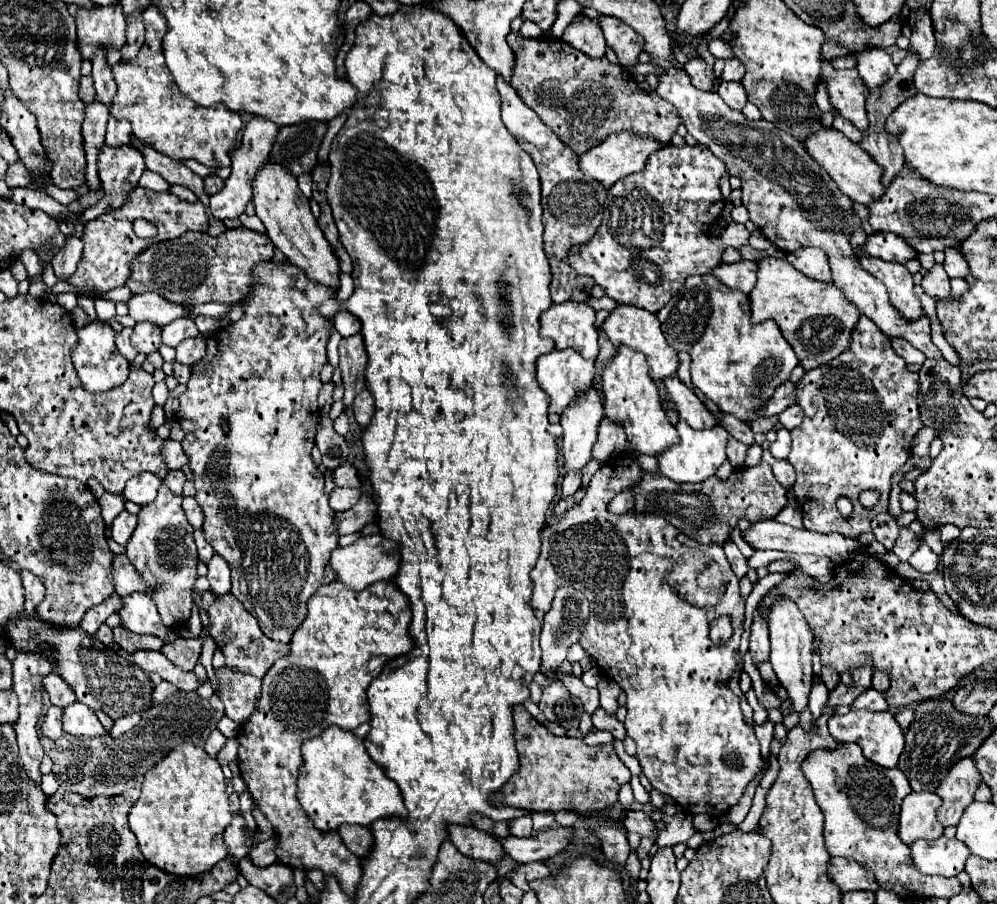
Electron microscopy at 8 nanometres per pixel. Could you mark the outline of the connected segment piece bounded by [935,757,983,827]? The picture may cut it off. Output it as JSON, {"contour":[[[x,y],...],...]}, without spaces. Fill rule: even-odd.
{"contour":[[[965,757],[955,763],[949,775],[943,779],[941,787],[937,787],[937,795],[943,799],[943,807],[937,813],[945,827],[957,825],[963,811],[969,803],[973,803],[975,789],[981,785],[981,773],[975,767],[973,757]]]}

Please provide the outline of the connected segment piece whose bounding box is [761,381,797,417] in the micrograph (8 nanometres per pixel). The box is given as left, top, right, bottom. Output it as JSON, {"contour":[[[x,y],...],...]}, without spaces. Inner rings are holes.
{"contour":[[[787,381],[781,387],[777,387],[773,399],[765,405],[765,411],[761,411],[761,417],[771,417],[771,415],[779,415],[781,411],[785,411],[789,405],[793,405],[797,401],[797,393],[795,393],[795,383]]]}

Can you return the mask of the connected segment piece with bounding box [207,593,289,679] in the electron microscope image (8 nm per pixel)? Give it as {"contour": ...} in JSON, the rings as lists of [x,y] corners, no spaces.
{"contour":[[[231,593],[223,595],[221,599],[215,599],[215,603],[207,609],[207,613],[209,613],[209,621],[211,621],[209,633],[215,639],[219,651],[225,655],[229,669],[235,669],[237,673],[249,673],[249,675],[263,679],[265,673],[269,671],[269,667],[277,659],[289,655],[289,645],[275,643],[273,639],[265,637],[257,619]]]}

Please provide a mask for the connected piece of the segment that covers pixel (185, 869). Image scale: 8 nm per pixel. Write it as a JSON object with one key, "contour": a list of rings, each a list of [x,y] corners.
{"contour":[[[183,743],[145,775],[141,797],[129,811],[129,827],[147,863],[169,875],[195,877],[227,857],[223,831],[231,817],[221,765],[203,749]]]}

